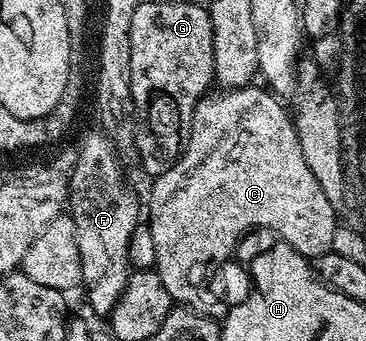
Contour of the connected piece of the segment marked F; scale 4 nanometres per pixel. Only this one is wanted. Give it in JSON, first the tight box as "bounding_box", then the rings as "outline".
{"bounding_box":[69,133,141,317],"outline":[[[96,133],[85,136],[83,147],[78,148],[78,153],[74,167],[69,171],[69,214],[73,225],[77,225],[77,249],[81,249],[81,291],[87,294],[87,303],[92,313],[107,317],[117,305],[133,270],[129,261],[129,237],[141,223],[139,199],[134,189],[127,184],[128,176],[125,174],[123,160],[108,135]]]}

